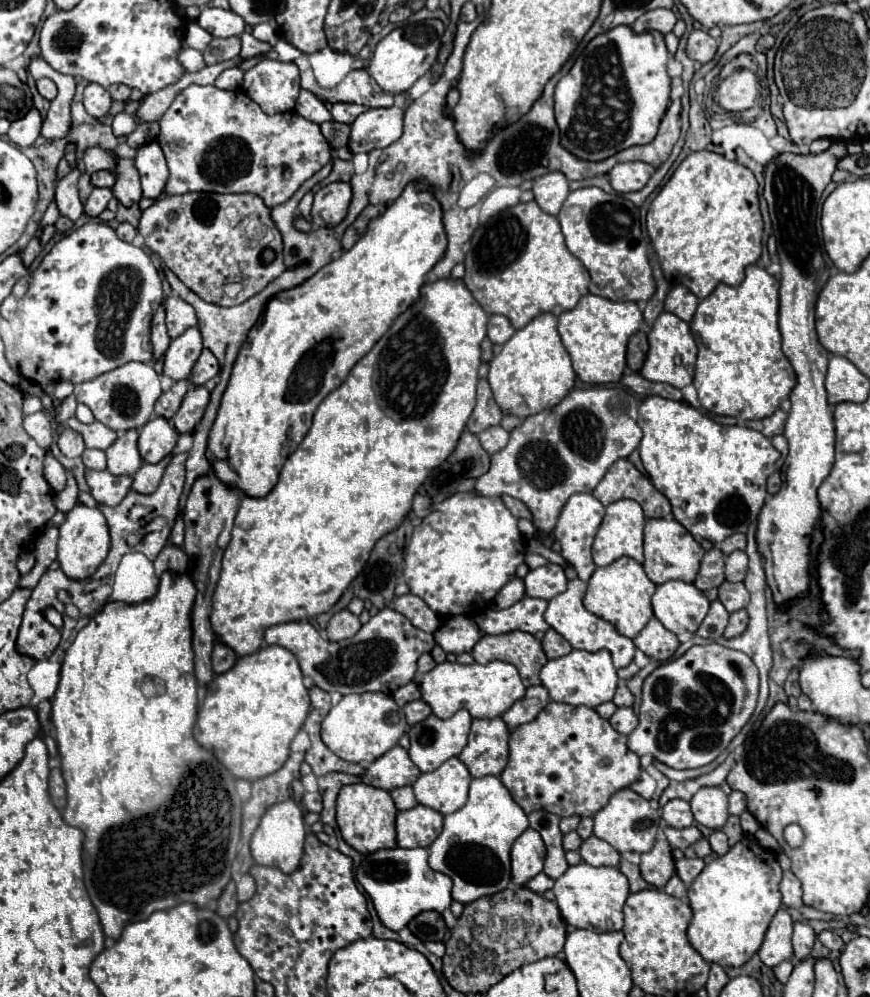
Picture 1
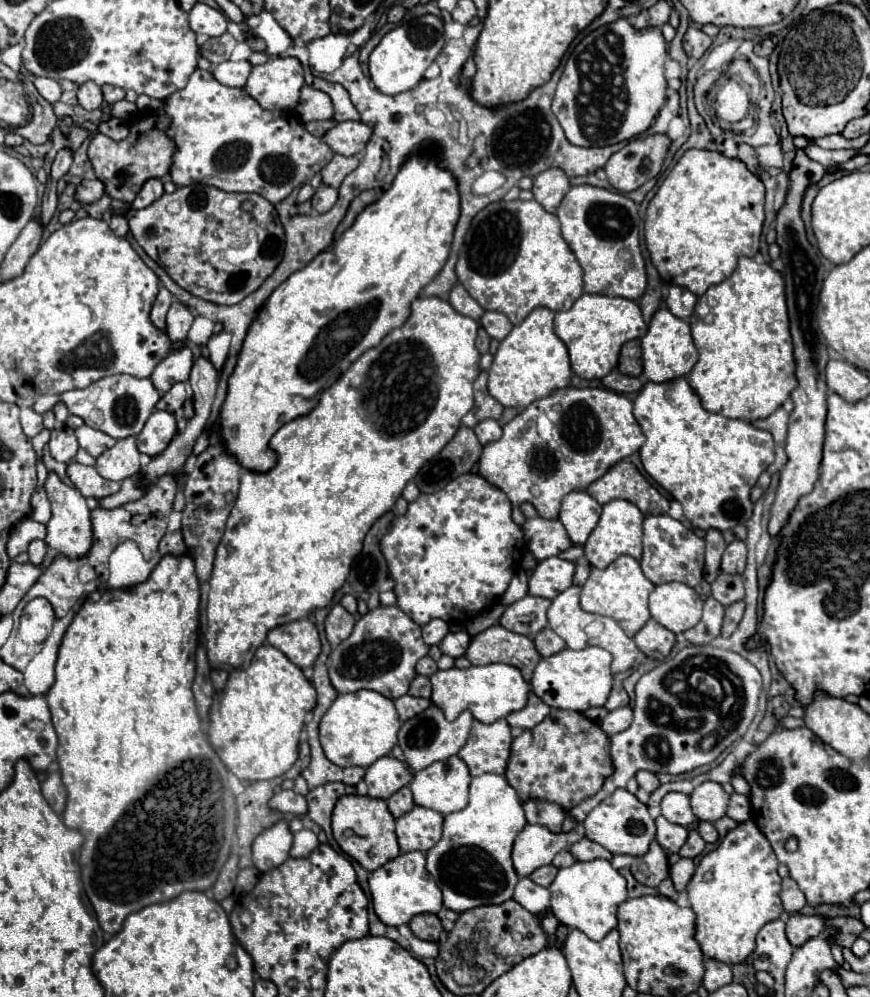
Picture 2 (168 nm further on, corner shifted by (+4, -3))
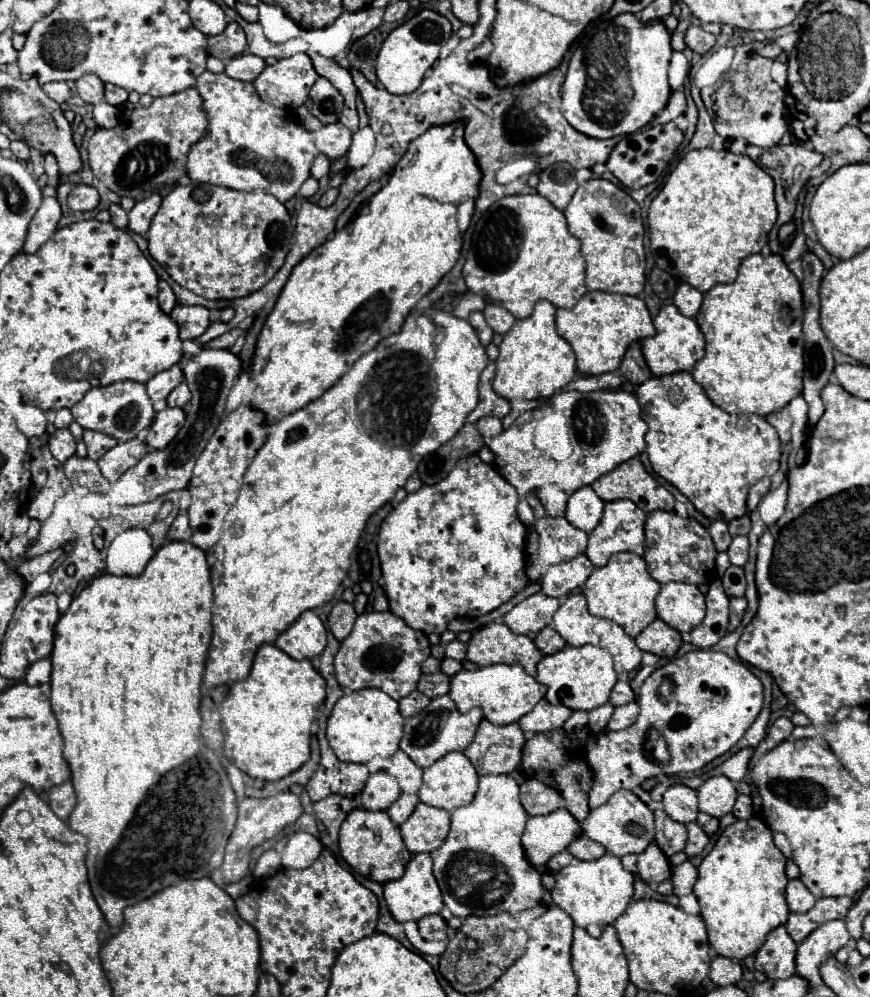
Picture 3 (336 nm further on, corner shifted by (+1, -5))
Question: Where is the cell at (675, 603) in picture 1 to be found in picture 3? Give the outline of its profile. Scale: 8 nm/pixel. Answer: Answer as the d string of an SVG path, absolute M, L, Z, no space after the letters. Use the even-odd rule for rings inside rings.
M670 582L656 596L658 618L678 632L690 632L704 620L706 604L700 590L686 582Z

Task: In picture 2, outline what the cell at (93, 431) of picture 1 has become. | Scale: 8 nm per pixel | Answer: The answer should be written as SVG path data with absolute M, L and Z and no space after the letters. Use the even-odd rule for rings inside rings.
M83 424L81 428L77 428L75 436L77 436L79 446L85 448L93 458L97 458L99 454L103 454L105 450L109 450L115 444L115 440L111 436L103 434L101 430L95 430L95 428L87 426L87 424Z

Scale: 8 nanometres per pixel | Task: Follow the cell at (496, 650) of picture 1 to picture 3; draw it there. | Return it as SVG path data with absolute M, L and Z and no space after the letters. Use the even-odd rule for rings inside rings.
M492 622L474 632L468 642L468 660L478 666L486 664L520 664L530 676L536 676L538 660L542 652L538 652L536 644L522 634L510 632L506 624Z

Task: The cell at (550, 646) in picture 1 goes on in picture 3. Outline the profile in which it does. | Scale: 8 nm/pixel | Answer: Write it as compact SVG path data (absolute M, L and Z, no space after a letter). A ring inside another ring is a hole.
M546 626L542 632L538 632L534 642L536 642L536 646L538 646L538 650L542 654L554 654L554 652L558 652L558 650L562 650L566 646L564 638L550 626Z

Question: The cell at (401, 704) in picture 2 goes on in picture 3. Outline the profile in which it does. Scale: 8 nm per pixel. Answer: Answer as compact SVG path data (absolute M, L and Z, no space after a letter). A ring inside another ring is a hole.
M414 690L410 696L406 696L406 698L402 698L402 700L398 702L398 704L400 704L400 714L402 714L404 718L410 718L410 716L422 712L422 710L428 706L428 702L430 702L428 696L424 696L422 692Z

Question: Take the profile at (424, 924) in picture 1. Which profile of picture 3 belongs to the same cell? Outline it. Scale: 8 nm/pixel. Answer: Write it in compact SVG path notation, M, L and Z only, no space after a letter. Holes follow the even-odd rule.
M430 914L420 918L420 934L424 940L444 940L446 934L446 920L438 914Z

